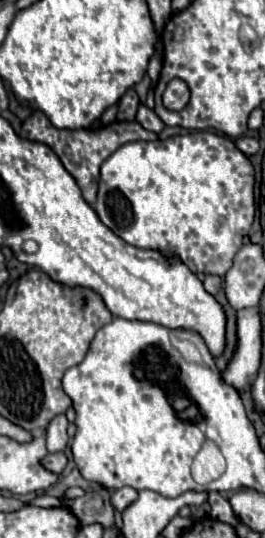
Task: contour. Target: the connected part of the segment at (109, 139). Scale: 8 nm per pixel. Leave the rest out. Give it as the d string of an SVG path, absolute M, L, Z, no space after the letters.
M35 111L31 117L27 117L23 121L23 127L21 127L21 137L25 139L31 139L31 141L39 141L39 143L45 143L49 145L57 157L61 159L61 163L65 165L65 169L75 177L77 185L81 187L81 193L83 193L83 199L93 205L95 203L95 195L97 195L97 181L99 181L99 167L101 163L117 149L121 147L123 143L129 143L129 141L139 141L139 139L145 139L145 141L155 141L157 135L143 129L139 123L135 121L115 121L111 125L105 125L101 127L101 131L91 131L91 129L57 129L49 123L49 119L41 113L41 111Z

